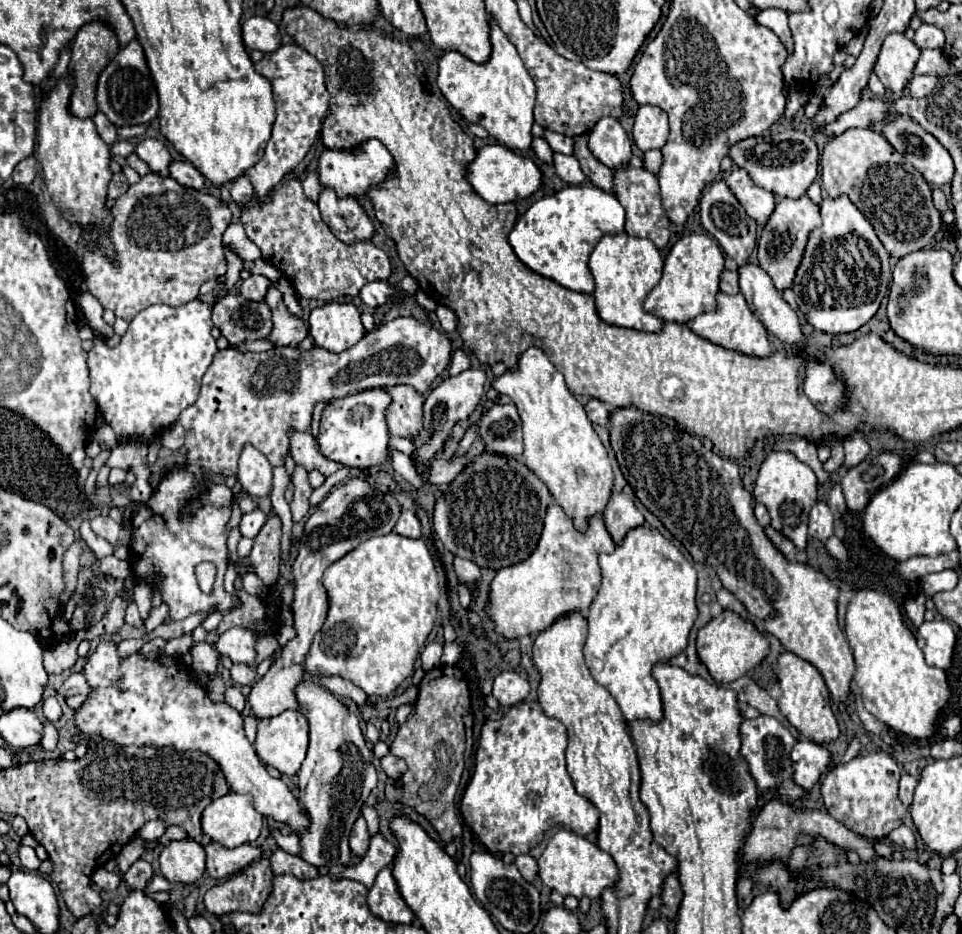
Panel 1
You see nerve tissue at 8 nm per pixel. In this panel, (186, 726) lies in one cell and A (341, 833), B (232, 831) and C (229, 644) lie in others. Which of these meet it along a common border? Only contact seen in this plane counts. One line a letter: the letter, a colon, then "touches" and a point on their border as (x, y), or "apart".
A: touches (306, 812)
B: touches (253, 801)
C: apart

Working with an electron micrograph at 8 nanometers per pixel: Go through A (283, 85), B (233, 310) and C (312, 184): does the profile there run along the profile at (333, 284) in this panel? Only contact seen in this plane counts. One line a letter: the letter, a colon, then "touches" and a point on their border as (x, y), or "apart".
A: touches (277, 186)
B: apart
C: touches (306, 194)

